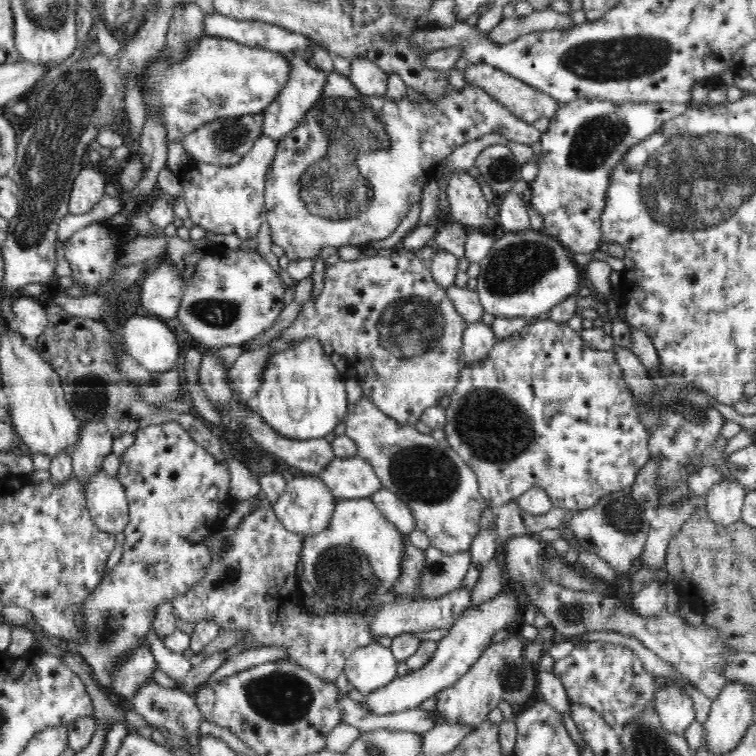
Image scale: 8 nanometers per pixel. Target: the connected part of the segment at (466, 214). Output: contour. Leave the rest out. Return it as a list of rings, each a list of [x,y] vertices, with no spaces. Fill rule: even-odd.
[[[467,171],[452,172],[446,189],[452,214],[450,222],[463,224],[467,229],[494,225],[486,213],[489,203],[480,184]]]

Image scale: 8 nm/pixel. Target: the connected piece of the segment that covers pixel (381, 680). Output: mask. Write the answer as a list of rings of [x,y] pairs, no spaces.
[[[375,642],[356,650],[343,668],[350,684],[361,693],[374,692],[390,684],[398,674],[398,661],[391,648]]]

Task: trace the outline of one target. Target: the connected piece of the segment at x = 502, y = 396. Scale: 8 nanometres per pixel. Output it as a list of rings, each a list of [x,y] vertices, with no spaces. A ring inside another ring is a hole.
[[[537,319],[536,322],[527,324],[521,332],[511,334],[508,338],[497,340],[490,348],[486,360],[468,365],[459,375],[456,389],[450,394],[450,405],[446,408],[447,421],[443,428],[446,433],[447,444],[462,457],[462,460],[474,471],[479,484],[482,499],[489,508],[500,508],[509,502],[516,502],[526,490],[532,487],[542,488],[550,497],[554,507],[566,511],[586,511],[593,508],[602,496],[610,492],[618,492],[634,484],[634,478],[640,468],[653,457],[648,449],[649,433],[647,427],[640,421],[637,404],[627,383],[623,380],[623,370],[617,364],[614,351],[596,350],[580,336],[579,331],[574,331],[568,323],[553,322],[552,320]]]

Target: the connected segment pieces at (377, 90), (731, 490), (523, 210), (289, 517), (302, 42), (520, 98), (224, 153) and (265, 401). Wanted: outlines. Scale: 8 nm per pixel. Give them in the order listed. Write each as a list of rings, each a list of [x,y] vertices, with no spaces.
[[[361,56],[350,62],[349,79],[365,98],[384,96],[388,90],[388,75],[377,64]]]
[[[728,476],[716,483],[704,497],[712,523],[729,525],[741,521],[747,491],[743,484],[729,480]]]
[[[508,191],[498,199],[500,232],[512,232],[530,229],[527,202],[522,196]]]
[[[298,472],[287,482],[284,492],[279,497],[278,502],[271,508],[278,516],[278,521],[290,532],[300,533],[303,536],[326,530],[330,526],[330,520],[338,503],[322,479],[314,478],[312,474],[305,476]]]
[[[216,12],[204,14],[204,17],[204,29],[208,37],[231,39],[249,47],[258,46],[288,54],[293,50],[306,50],[308,46],[319,45],[298,33],[261,21],[240,21]]]
[[[470,63],[464,70],[464,78],[467,84],[477,86],[500,104],[503,104],[514,116],[528,124],[534,124],[541,116],[551,119],[561,106],[557,100],[550,98],[545,92],[540,92],[502,69],[494,68],[486,63]]]
[[[248,114],[240,117],[219,118],[212,122],[200,125],[182,140],[188,156],[205,164],[217,166],[231,166],[238,164],[254,146],[256,138],[262,134],[262,114]]]
[[[306,336],[304,340],[290,344],[284,351],[270,352],[270,363],[263,373],[262,387],[256,394],[251,406],[255,407],[264,422],[278,435],[297,440],[325,438],[346,420],[349,406],[345,381],[339,377],[338,370],[330,361],[330,351],[313,336]]]

